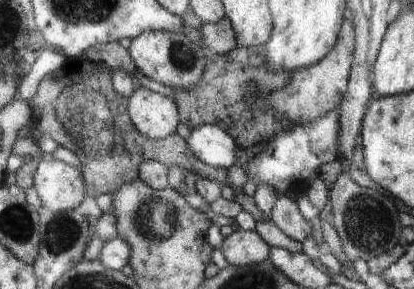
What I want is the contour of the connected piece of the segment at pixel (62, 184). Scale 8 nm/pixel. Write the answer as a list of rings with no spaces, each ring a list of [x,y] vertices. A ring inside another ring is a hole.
[[[56,158],[52,161],[39,159],[35,188],[42,204],[54,212],[73,211],[89,195],[85,173]]]

